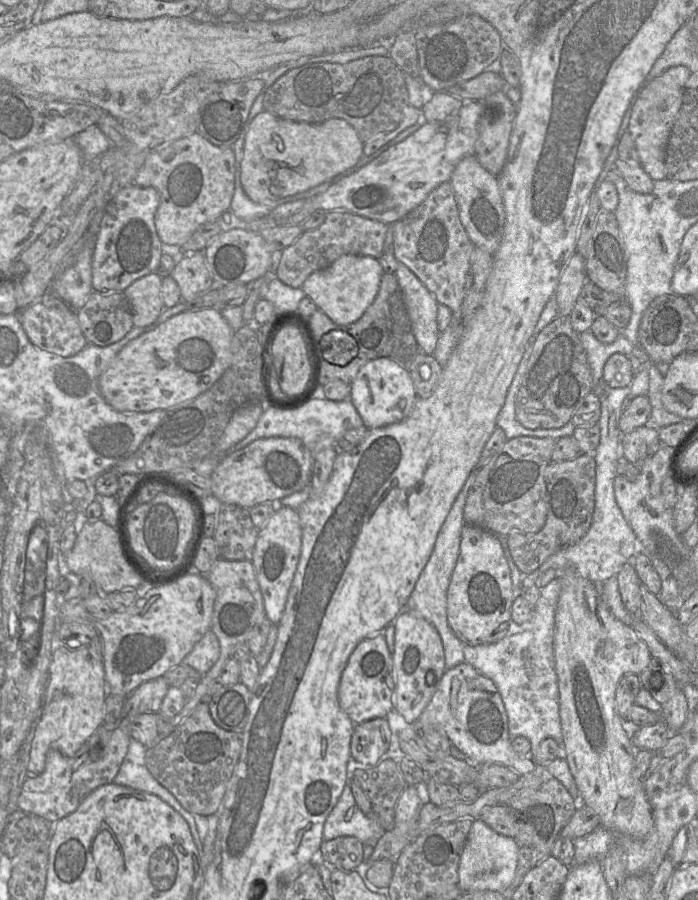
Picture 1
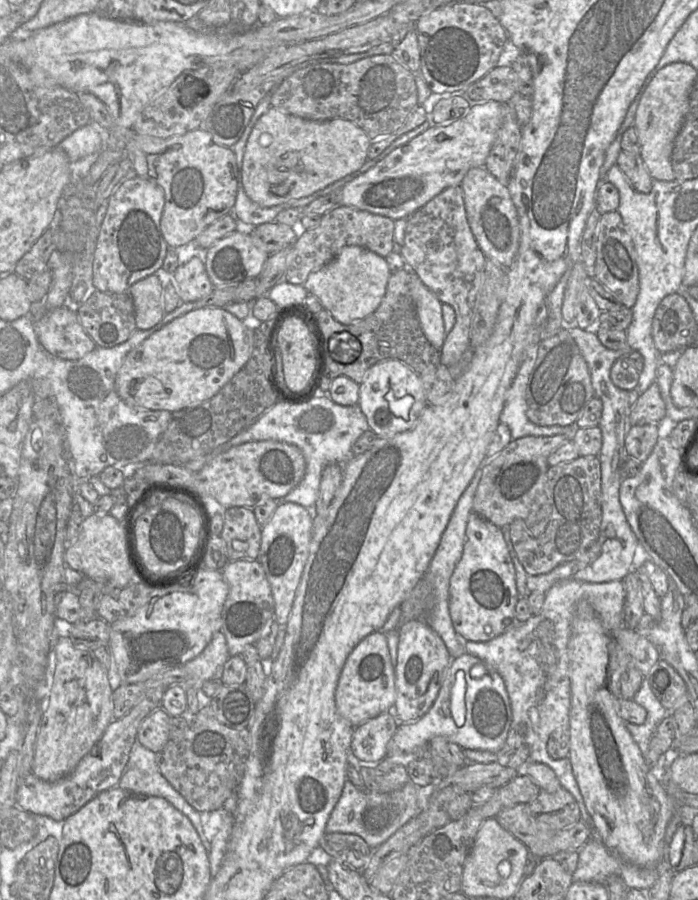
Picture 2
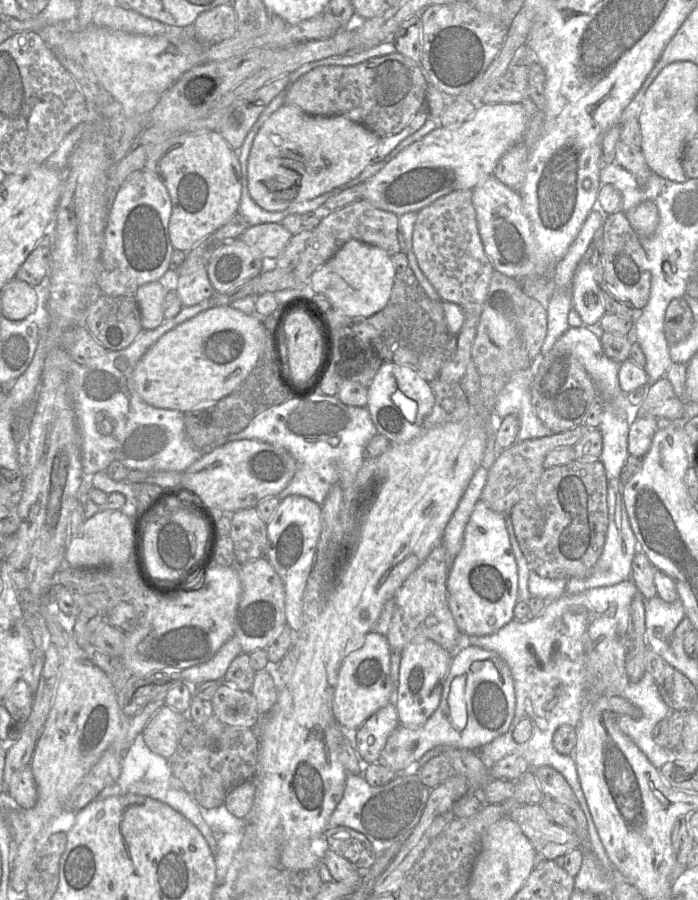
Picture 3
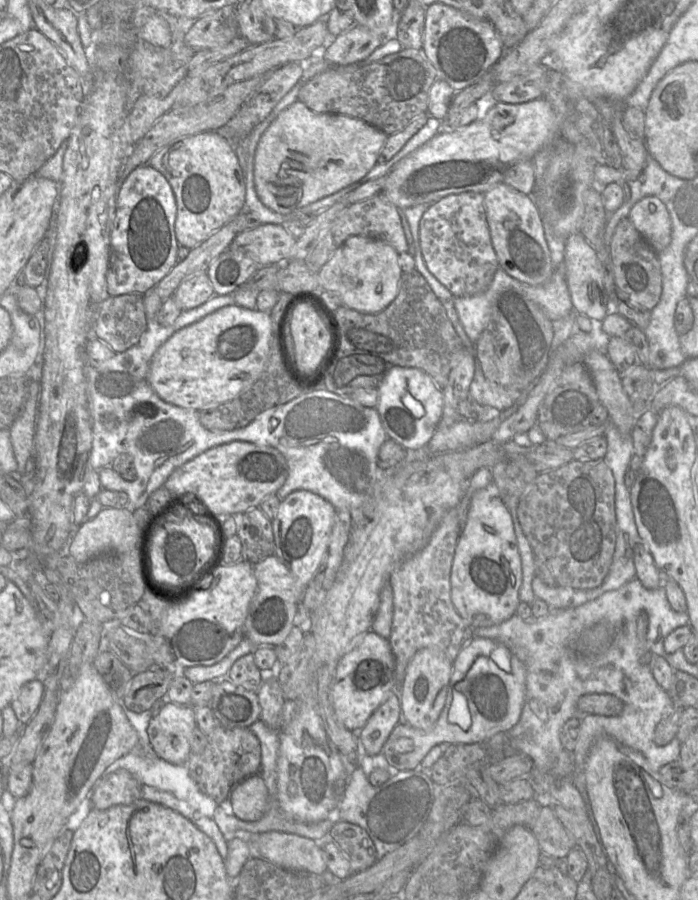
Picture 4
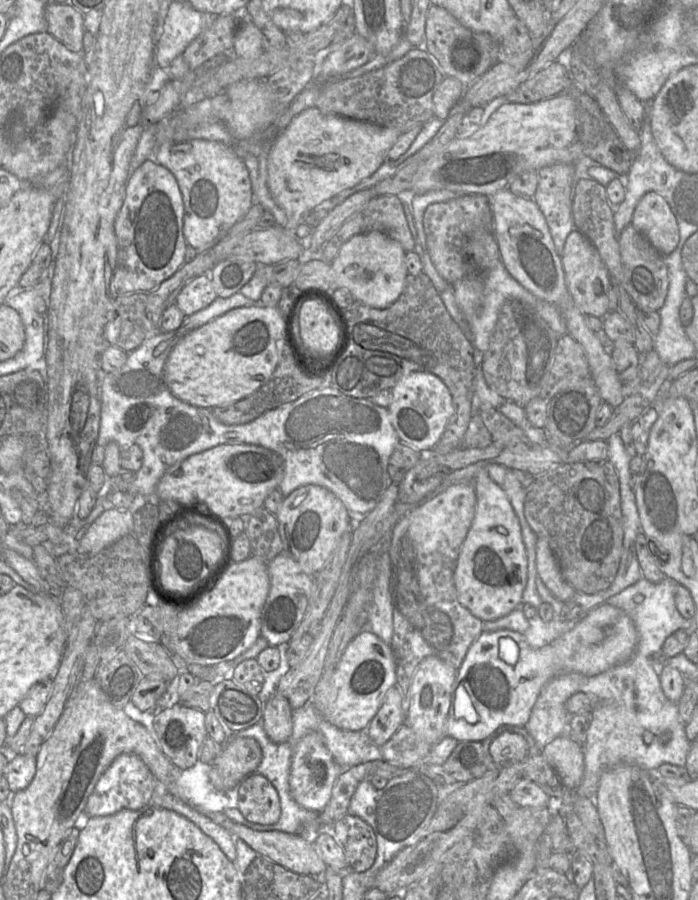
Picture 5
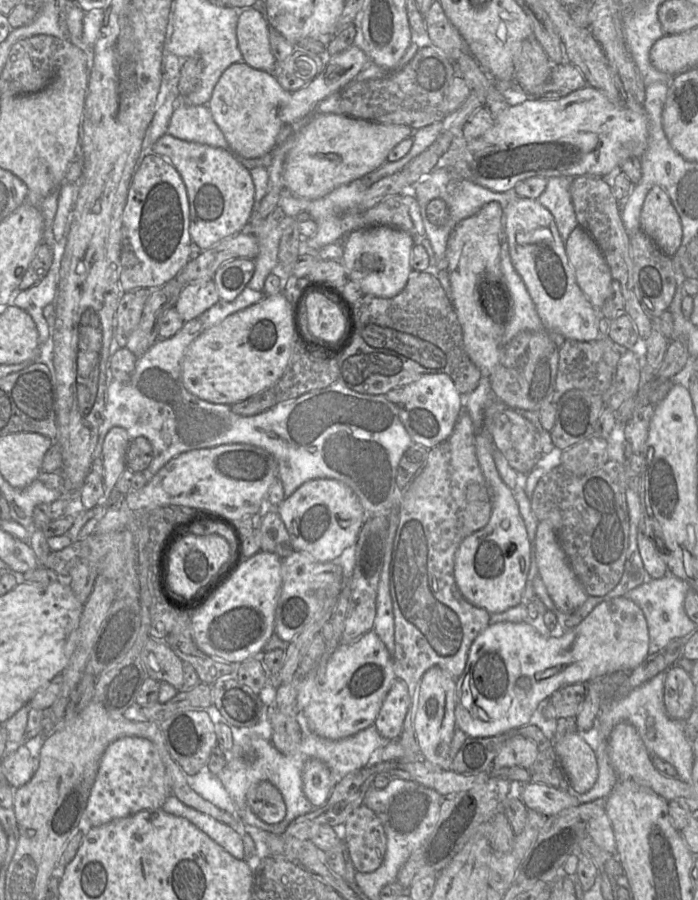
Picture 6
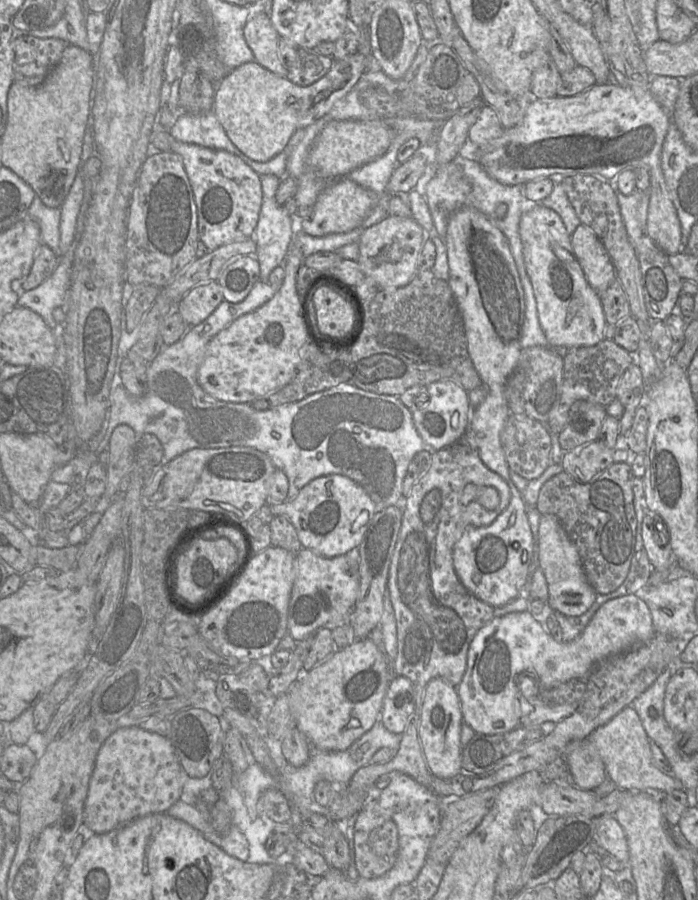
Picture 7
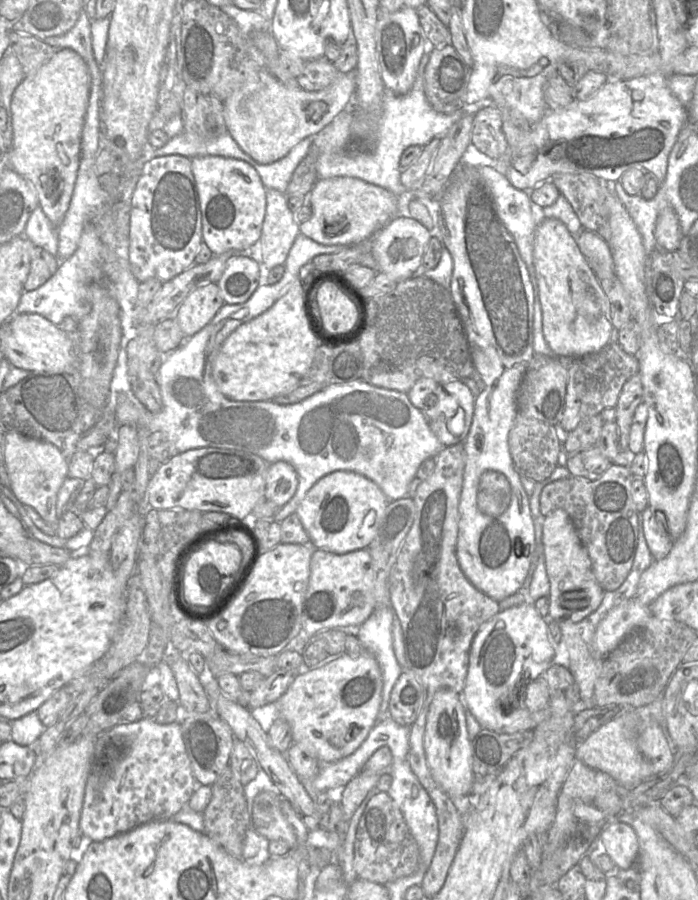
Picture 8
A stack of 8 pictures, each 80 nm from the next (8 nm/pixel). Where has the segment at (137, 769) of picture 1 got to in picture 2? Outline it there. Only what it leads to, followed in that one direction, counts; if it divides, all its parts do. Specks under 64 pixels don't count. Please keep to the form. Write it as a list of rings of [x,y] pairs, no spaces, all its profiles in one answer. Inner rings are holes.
[[[126,768],[117,787],[134,793],[160,797],[167,800],[191,821],[207,853],[211,850],[210,843],[203,831],[200,813],[171,786],[160,772],[147,773],[137,769]]]

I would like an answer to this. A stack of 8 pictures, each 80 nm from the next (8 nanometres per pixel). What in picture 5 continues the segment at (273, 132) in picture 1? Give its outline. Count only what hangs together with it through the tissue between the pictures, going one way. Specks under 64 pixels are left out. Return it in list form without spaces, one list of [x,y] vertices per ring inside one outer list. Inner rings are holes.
[[[307,108],[292,118],[267,157],[267,187],[287,218],[283,227],[295,236],[300,216],[372,175],[402,133],[394,128]]]

